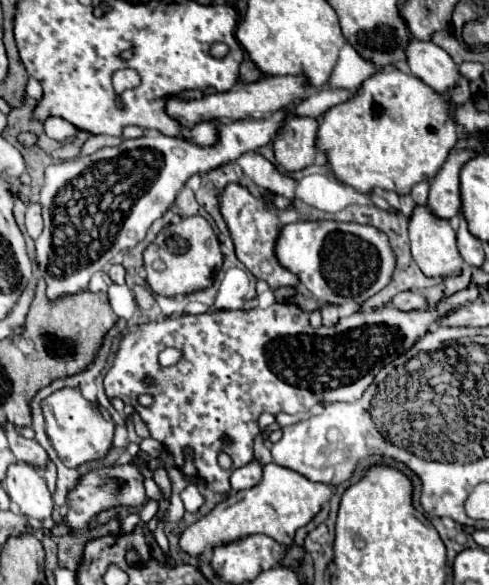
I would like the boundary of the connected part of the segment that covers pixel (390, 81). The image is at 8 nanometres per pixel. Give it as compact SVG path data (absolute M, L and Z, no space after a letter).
M399 69L379 71L359 87L353 99L331 107L321 117L315 147L325 153L331 173L355 191L369 195L379 187L407 195L415 183L433 179L445 163L459 139L451 111L467 99L467 79L461 79L449 97L441 97L415 75Z

